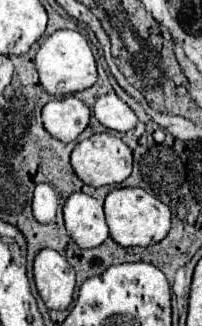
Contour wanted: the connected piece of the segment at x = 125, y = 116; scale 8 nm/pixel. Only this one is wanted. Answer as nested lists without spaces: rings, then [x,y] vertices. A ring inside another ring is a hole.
[[[109,92],[101,98],[97,98],[93,114],[105,128],[121,132],[121,134],[133,130],[139,122],[137,116],[133,114],[133,110],[115,92]]]

